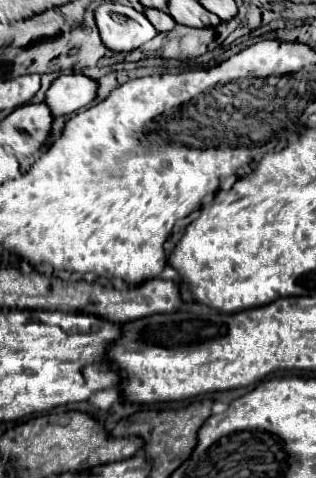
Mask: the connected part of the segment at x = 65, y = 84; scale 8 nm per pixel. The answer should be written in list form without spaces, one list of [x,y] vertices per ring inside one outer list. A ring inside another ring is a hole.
[[[81,73],[59,75],[47,91],[47,105],[51,105],[53,115],[69,115],[81,107],[95,101],[99,91],[99,81]]]

